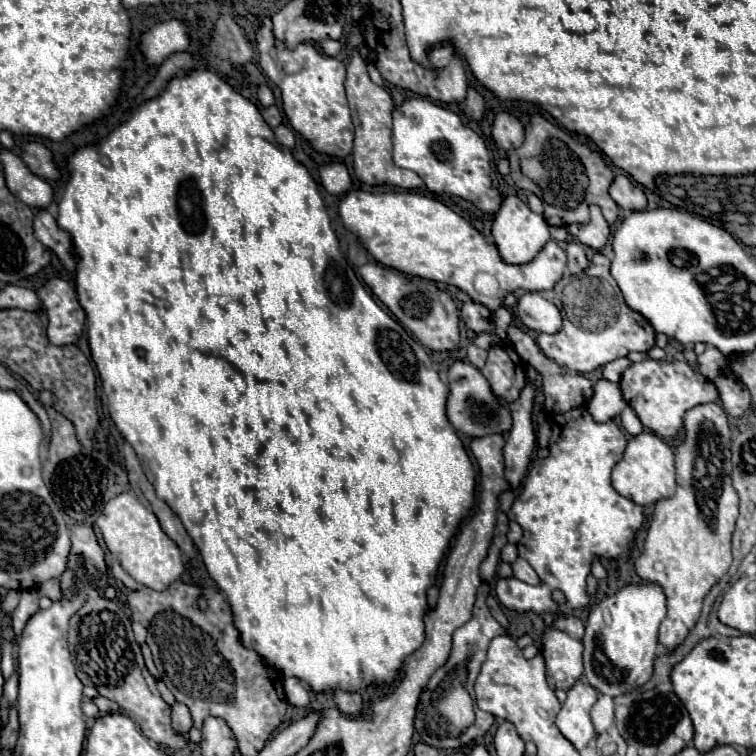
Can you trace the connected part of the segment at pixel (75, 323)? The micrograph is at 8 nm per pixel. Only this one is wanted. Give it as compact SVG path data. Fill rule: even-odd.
M50 279L38 289L38 297L48 313L48 339L54 345L76 343L82 335L86 315L78 303L76 289L64 279Z

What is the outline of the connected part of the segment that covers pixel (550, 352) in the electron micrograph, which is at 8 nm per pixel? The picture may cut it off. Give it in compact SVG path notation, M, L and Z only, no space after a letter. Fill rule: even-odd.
M594 253L592 257L592 265L584 271L584 275L588 277L596 277L596 279L602 279L602 281L608 281L612 287L614 287L614 295L616 295L616 309L612 309L610 313L610 325L604 327L604 329L594 329L594 331L588 331L588 329L580 329L576 327L568 317L564 317L564 327L560 333L556 335L546 335L546 333L540 333L538 339L536 339L536 345L540 347L540 351L556 361L560 367L568 369L568 371L574 371L574 373L590 373L598 367L604 367L606 363L614 361L614 359L620 359L620 357L626 357L630 351L648 351L654 347L654 329L652 325L636 311L632 311L624 299L620 297L618 293L618 287L616 287L616 281L612 279L610 275L610 261L602 255L602 253Z

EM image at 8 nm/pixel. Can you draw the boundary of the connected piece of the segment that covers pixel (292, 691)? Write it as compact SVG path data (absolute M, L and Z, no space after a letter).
M294 677L286 679L286 681L284 681L284 691L286 691L286 699L288 699L290 705L302 707L302 709L306 709L306 711L312 711L312 709L310 709L310 701L308 701L308 691L306 691L306 687L302 685L302 681L298 681L298 679L294 679Z

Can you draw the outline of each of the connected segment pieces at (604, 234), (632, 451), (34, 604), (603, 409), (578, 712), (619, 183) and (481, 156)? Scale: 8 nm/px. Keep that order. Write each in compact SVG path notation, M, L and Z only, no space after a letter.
M596 205L590 207L590 215L592 215L592 219L588 225L568 225L568 233L576 241L580 241L582 245L588 245L588 247L600 251L608 241L610 227L608 227L606 219L602 217L602 213Z
M644 431L628 441L624 457L612 471L612 485L622 495L634 501L640 507L654 505L660 499L672 497L676 491L676 471L674 471L674 453L672 449L652 431Z
M34 589L30 591L22 591L22 597L20 597L20 603L16 607L16 611L12 613L12 627L14 627L14 633L20 635L26 621L38 611L38 593Z
M600 379L594 383L594 395L588 401L588 413L592 413L592 419L596 423L616 419L624 407L626 407L626 401L622 397L618 383L612 383L606 379Z
M578 681L568 691L568 699L564 701L560 713L556 715L556 725L558 725L560 733L578 751L582 751L596 737L596 729L590 719L590 709L596 703L596 699L598 699L596 689Z
M618 175L610 187L610 197L616 201L616 205L624 211L636 211L646 209L646 195L640 187L636 187L630 177Z
M410 97L394 111L394 163L422 177L428 191L456 195L476 209L494 215L500 209L502 195L490 179L490 155L484 141L468 129L456 113L440 107L426 97Z

